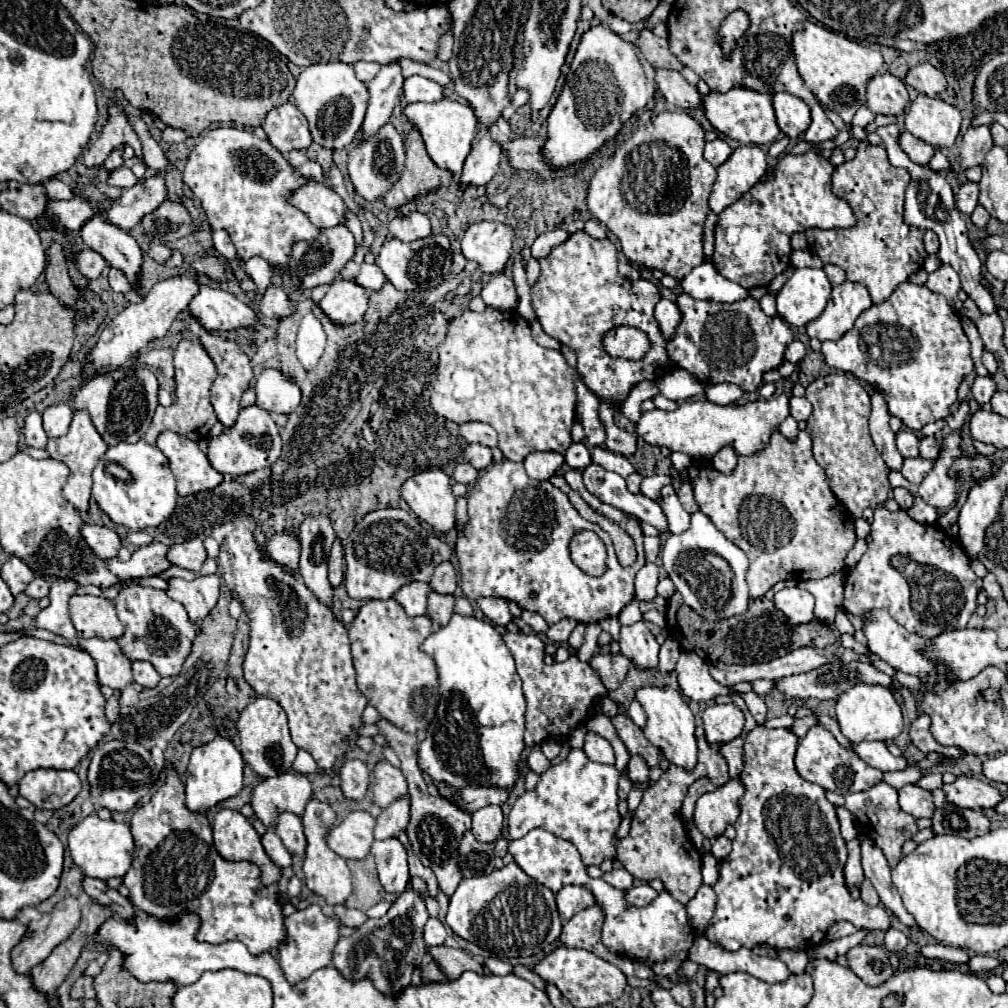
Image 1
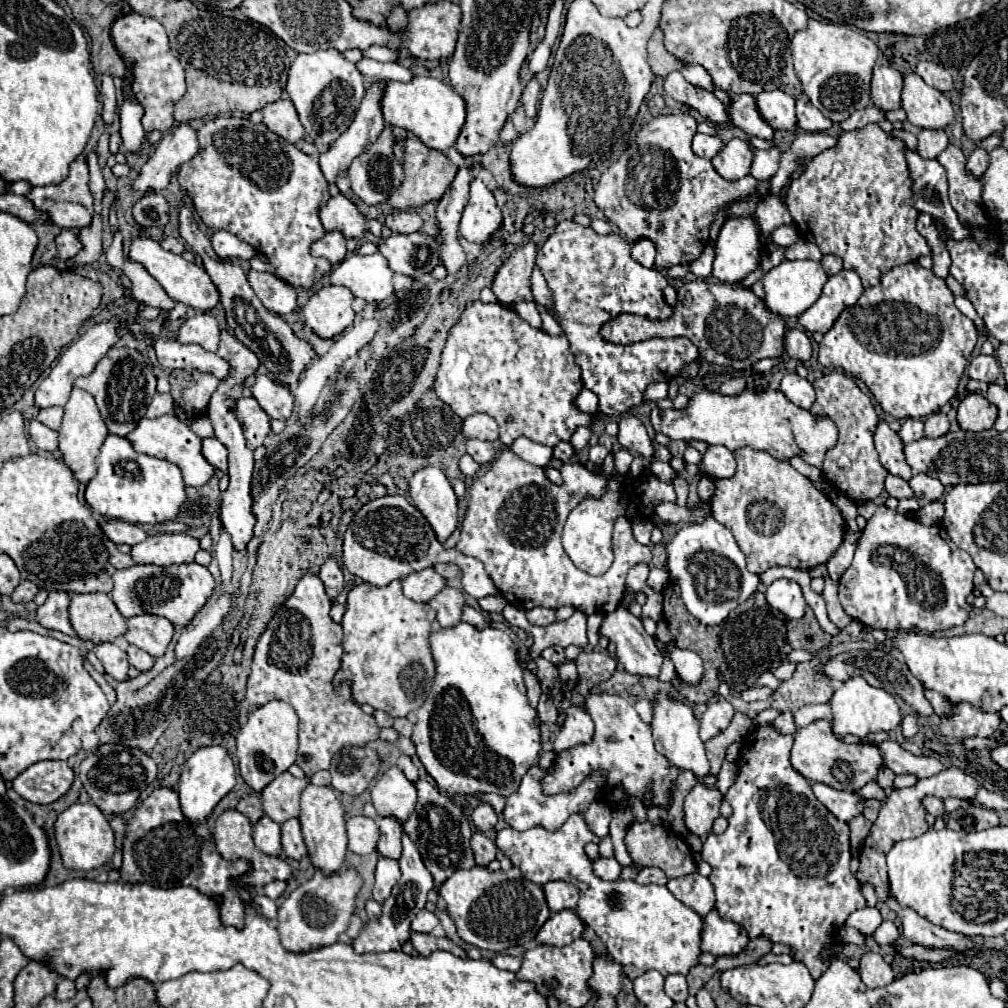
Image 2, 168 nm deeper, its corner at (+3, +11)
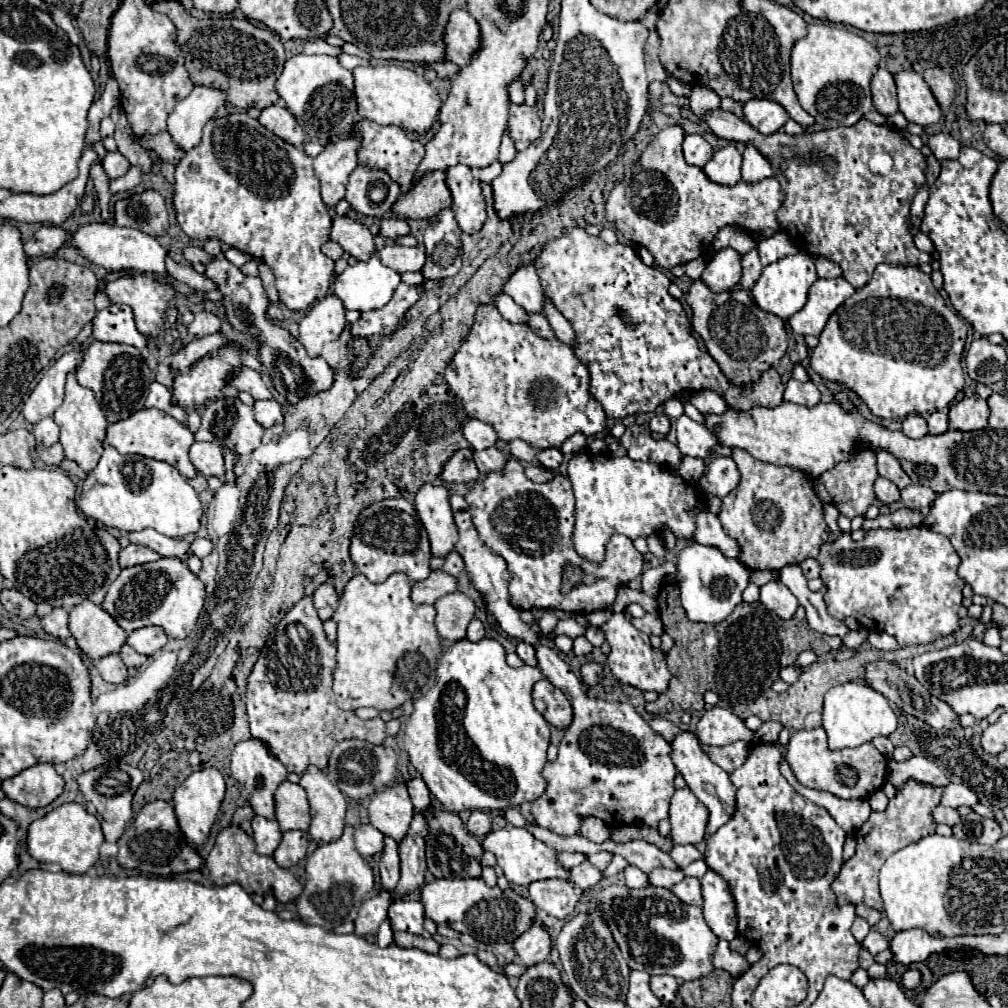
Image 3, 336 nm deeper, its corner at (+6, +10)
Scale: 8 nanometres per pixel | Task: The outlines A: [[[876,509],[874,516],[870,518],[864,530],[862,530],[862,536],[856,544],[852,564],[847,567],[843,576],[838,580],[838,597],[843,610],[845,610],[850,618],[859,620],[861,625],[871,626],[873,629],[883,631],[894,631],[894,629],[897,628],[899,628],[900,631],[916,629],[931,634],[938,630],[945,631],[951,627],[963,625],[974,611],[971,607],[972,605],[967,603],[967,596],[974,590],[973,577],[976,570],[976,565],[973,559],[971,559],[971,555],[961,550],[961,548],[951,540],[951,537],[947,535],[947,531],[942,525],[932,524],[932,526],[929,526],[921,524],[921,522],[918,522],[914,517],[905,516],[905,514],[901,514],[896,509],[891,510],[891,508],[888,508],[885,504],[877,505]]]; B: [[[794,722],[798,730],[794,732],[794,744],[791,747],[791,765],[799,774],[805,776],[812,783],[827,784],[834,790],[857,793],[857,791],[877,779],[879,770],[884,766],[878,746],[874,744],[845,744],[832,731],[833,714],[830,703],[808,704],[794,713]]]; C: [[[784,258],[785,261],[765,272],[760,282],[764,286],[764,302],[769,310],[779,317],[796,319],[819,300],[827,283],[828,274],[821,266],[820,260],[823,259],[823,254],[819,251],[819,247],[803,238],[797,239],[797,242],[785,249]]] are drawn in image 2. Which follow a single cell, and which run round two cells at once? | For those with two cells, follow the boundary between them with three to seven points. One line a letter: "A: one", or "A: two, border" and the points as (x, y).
A: one
B: two, border (831, 723), (826, 719), (819, 718), (798, 728)
C: two, border (785, 261), (792, 259), (813, 259), (819, 261)

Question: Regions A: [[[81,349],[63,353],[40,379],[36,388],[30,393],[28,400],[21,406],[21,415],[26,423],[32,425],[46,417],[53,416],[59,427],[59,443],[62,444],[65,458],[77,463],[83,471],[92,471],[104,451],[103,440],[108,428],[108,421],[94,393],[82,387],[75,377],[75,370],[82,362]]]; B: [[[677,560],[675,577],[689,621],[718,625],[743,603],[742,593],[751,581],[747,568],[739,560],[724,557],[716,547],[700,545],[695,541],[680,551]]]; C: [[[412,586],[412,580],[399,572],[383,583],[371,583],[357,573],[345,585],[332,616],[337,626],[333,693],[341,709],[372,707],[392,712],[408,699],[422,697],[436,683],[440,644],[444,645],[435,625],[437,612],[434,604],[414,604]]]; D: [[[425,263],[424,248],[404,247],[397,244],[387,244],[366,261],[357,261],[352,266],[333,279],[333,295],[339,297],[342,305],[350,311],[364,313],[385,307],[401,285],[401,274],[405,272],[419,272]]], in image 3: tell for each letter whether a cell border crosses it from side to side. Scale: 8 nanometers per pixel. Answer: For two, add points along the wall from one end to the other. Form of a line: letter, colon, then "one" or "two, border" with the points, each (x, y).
A: two, border (74, 371), (71, 370), (66, 376), (63, 398), (53, 412), (53, 415)
B: one
C: one
D: two, border (377, 254), (377, 257), (384, 264), (400, 274)

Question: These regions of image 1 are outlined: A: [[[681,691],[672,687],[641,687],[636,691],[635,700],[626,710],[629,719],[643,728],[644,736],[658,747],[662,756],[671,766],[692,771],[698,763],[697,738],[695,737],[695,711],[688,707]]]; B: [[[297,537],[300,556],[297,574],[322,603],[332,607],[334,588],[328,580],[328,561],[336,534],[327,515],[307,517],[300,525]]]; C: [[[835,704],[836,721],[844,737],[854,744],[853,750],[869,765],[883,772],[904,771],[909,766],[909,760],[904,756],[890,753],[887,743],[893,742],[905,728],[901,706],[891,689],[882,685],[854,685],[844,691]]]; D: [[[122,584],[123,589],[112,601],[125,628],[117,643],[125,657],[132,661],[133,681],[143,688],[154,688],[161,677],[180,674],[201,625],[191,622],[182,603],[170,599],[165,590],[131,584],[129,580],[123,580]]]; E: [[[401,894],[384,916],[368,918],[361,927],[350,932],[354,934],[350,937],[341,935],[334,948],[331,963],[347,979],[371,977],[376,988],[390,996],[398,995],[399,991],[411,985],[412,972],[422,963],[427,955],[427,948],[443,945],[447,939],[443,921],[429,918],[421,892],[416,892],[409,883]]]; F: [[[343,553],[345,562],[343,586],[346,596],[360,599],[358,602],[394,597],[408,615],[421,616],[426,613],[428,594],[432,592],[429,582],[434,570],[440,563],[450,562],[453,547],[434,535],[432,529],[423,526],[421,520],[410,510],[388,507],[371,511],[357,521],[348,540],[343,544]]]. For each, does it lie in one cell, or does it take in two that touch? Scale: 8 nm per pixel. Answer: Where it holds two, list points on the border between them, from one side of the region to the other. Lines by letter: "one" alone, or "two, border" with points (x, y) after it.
A: two, border (635, 700), (645, 713), (646, 721), (643, 727)
B: one
C: two, border (886, 743), (882, 740), (862, 740), (854, 744)
D: two, border (132, 661), (147, 660), (161, 676)
E: two, border (428, 917), (422, 930), (423, 943), (426, 948)
F: two, border (428, 582), (417, 580), (407, 582), (392, 596)

